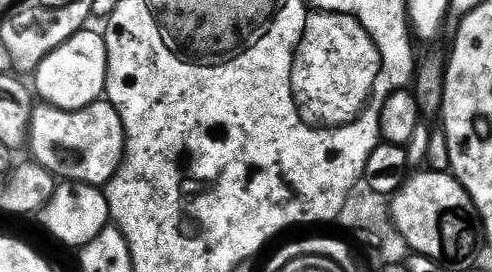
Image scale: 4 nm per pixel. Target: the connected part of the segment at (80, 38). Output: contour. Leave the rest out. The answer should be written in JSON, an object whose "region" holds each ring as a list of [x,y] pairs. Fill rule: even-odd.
{"region":[[[89,29],[75,32],[70,39],[44,56],[37,71],[33,72],[32,79],[37,98],[51,107],[59,107],[65,111],[79,111],[99,102],[106,94],[105,38],[99,32],[97,35]]]}

